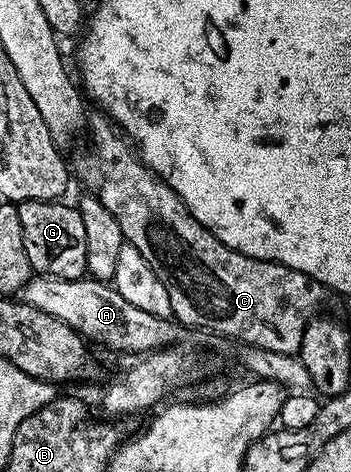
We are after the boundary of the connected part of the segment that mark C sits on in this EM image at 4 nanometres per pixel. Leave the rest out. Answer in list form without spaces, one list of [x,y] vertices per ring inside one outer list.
[[[104,112],[96,113],[97,114],[90,113],[87,118],[87,133],[89,132],[90,146],[87,157],[79,164],[79,174],[82,180],[93,189],[90,191],[95,192],[95,197],[107,208],[107,212],[111,212],[111,216],[115,216],[115,220],[119,220],[119,228],[123,232],[126,243],[135,248],[139,248],[143,260],[147,260],[147,264],[151,264],[155,276],[159,276],[159,280],[163,280],[163,284],[167,288],[167,296],[171,296],[171,308],[173,309],[172,317],[184,326],[196,327],[198,330],[206,330],[211,334],[220,335],[225,340],[238,338],[238,343],[247,346],[257,346],[261,350],[270,350],[271,352],[277,352],[279,354],[296,355],[301,349],[303,332],[307,328],[307,324],[311,319],[318,317],[318,315],[322,313],[321,305],[325,302],[327,287],[321,282],[316,282],[311,276],[299,272],[295,268],[287,268],[281,262],[264,262],[258,258],[243,256],[243,252],[235,252],[231,248],[227,248],[227,244],[220,242],[207,228],[203,228],[203,224],[199,224],[199,220],[195,220],[195,216],[189,211],[187,204],[183,204],[183,200],[169,187],[169,183],[157,177],[157,175],[141,161],[136,145],[125,137],[117,123]]]

